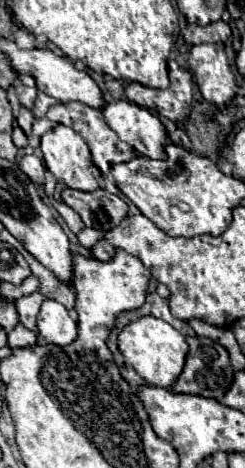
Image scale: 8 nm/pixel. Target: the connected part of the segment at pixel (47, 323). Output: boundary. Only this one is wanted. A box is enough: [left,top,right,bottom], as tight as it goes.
[38,300,76,346]

